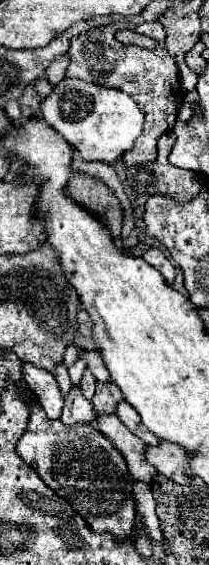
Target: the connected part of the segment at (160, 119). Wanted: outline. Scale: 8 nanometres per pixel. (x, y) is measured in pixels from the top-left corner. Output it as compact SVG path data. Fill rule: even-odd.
M118 21L112 25L94 27L94 29L88 29L80 35L72 37L68 57L70 57L70 65L66 69L68 77L78 77L78 79L84 79L84 81L90 81L96 85L104 85L104 87L116 87L116 89L132 95L132 99L144 111L145 122L142 135L138 137L134 147L122 155L122 159L126 165L136 165L136 167L140 167L144 163L154 163L158 139L174 127L178 107L184 103L184 91L182 91L182 83L180 83L178 65L174 63L172 55L166 51L166 45L164 45L164 27L158 21L152 21L152 23ZM118 29L132 29L136 33L148 35L150 39L158 41L158 47L144 49L144 47L136 47L136 45L122 45L114 37L114 33Z

